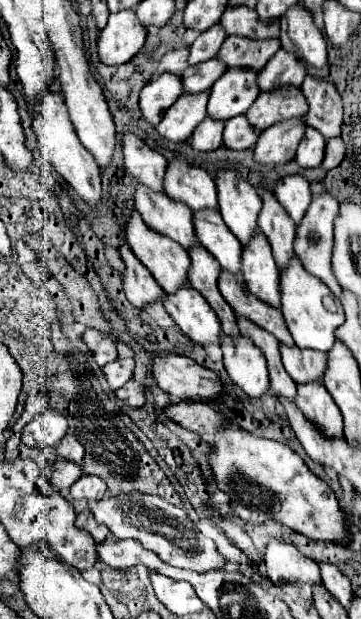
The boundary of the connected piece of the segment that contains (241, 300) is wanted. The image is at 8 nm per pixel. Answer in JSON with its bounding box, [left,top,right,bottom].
[218,271,294,345]

